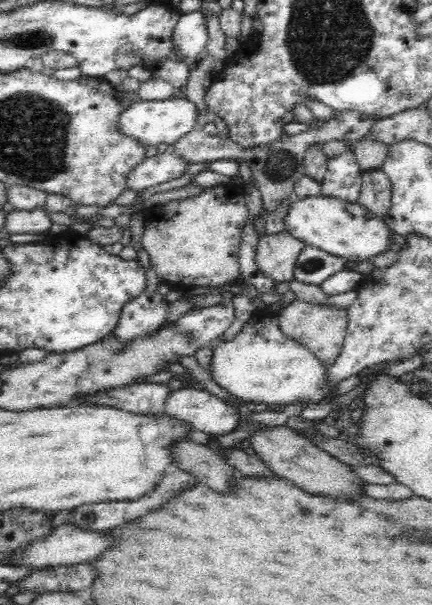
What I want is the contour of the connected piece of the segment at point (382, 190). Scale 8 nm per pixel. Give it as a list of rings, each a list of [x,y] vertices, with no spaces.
[[[383,168],[362,174],[362,187],[357,201],[371,216],[384,220],[392,207],[392,183]]]

